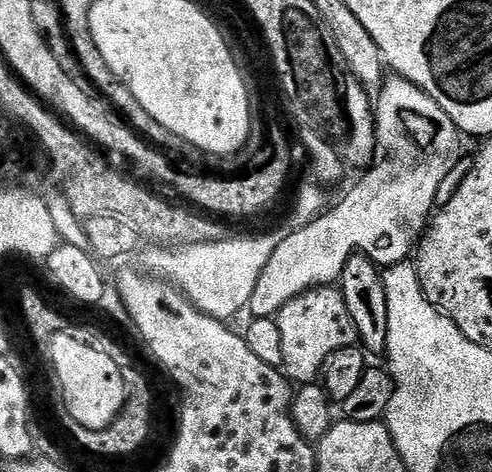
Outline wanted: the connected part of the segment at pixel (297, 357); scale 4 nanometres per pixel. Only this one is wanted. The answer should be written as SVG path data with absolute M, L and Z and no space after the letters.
M333 285L304 291L283 305L275 318L283 344L283 365L280 370L293 385L317 383L327 357L331 357L335 349L352 347L358 342L355 321L351 321L351 313L347 313L341 292Z

